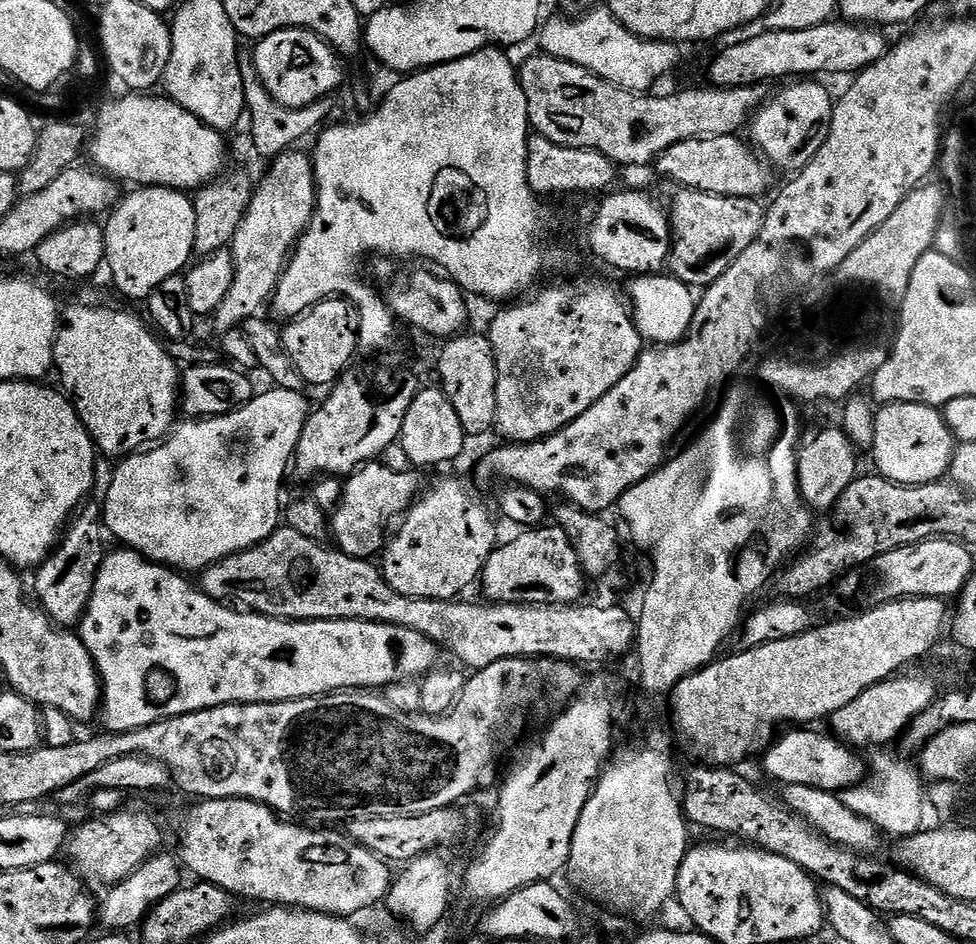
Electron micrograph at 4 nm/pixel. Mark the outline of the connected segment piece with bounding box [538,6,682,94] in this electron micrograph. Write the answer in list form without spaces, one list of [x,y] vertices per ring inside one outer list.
[[[597,6],[579,18],[565,18],[563,15],[556,14],[556,17],[547,24],[548,21],[538,32],[538,41],[540,40],[541,46],[544,47],[541,49],[547,55],[566,62],[574,62],[596,76],[601,76],[606,82],[625,88],[627,92],[647,93],[651,89],[648,88],[651,84],[658,83],[667,72],[674,71],[680,64],[681,45],[674,44],[671,40],[644,40],[636,36],[604,6]]]

